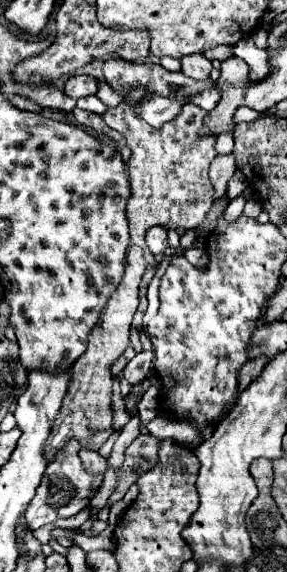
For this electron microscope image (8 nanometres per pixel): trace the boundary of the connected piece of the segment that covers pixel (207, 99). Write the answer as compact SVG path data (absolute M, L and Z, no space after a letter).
M214 87L214 89L210 89L210 91L202 91L200 95L192 97L190 101L196 103L198 107L206 109L206 111L214 111L214 107L218 105L218 99L220 99L220 93L218 93L218 89Z

